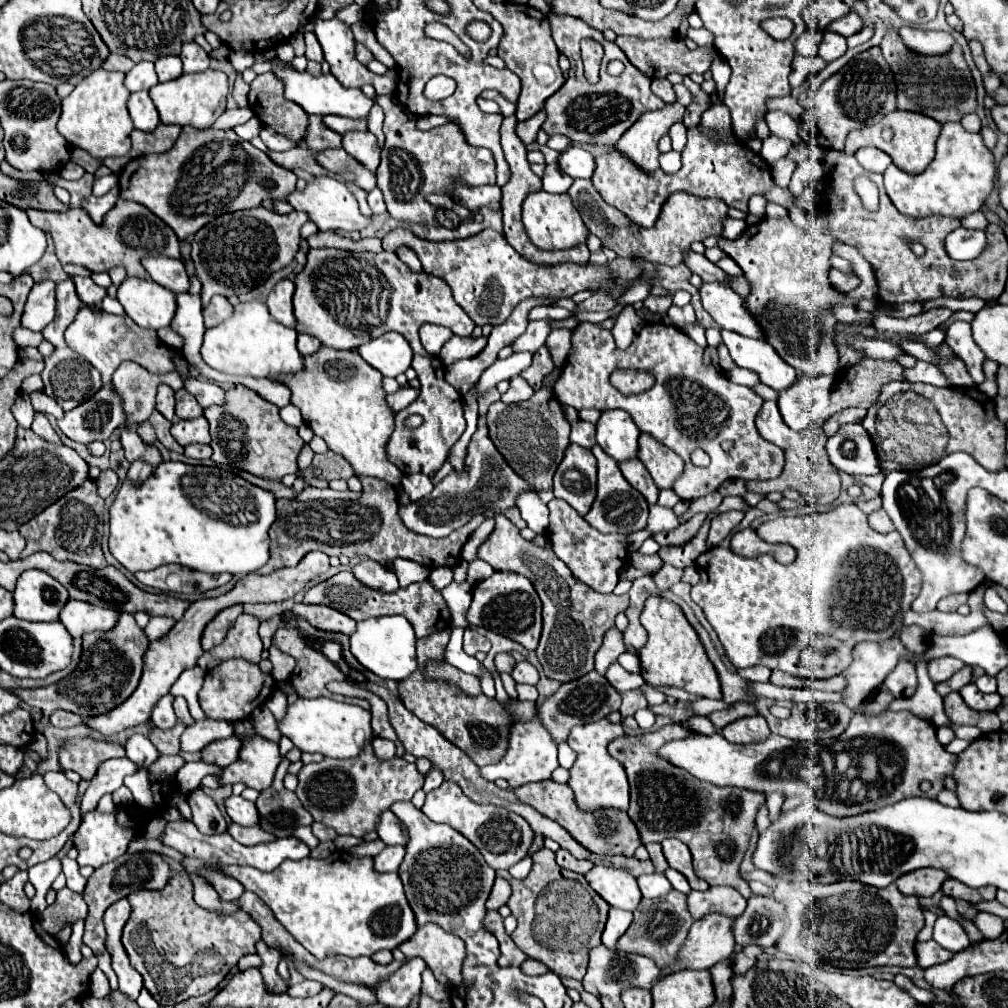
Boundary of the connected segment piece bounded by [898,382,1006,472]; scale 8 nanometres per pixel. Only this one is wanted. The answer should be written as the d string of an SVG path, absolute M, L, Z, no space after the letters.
M906 382L906 384L898 384L900 390L898 392L906 392L906 390L914 390L916 394L928 398L940 418L942 424L948 430L948 444L946 444L946 454L950 452L968 452L970 456L976 458L978 464L982 464L986 470L1002 470L1006 468L1006 450L1004 450L1004 440L1006 440L1006 428L1004 422L998 420L996 416L996 404L992 398L988 398L984 392L980 392L978 388L936 388L930 384L922 384L922 382Z

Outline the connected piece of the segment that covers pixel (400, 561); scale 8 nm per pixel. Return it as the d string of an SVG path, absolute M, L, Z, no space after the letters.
M396 558L393 561L393 568L398 578L399 585L408 586L410 582L421 582L429 577L430 571L412 560L404 560L404 558Z

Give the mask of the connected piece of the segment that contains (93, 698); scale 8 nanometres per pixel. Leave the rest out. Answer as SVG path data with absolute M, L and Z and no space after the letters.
M120 614L120 620L112 632L92 632L84 636L82 662L68 678L54 686L20 690L18 694L28 706L40 708L46 716L60 708L80 714L82 718L104 714L126 702L138 686L142 676L142 658L148 646L150 640L146 640L144 630L136 624L134 614Z

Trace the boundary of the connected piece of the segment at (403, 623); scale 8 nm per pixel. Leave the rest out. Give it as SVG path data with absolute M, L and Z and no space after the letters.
M382 616L358 622L356 632L350 636L350 650L364 668L380 678L404 680L418 670L414 628L404 616Z

